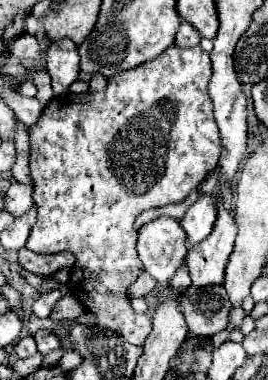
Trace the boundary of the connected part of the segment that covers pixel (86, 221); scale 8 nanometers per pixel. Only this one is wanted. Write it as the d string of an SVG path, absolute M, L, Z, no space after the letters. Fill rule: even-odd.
M169 46L169 50L155 60L109 78L105 92L69 92L61 98L53 98L39 120L27 126L33 200L39 208L39 220L25 248L38 254L73 252L77 262L71 272L71 292L97 314L99 326L121 332L121 336L135 346L143 346L151 332L151 316L135 314L127 298L129 284L141 272L141 262L135 252L133 222L143 210L183 202L189 192L199 188L207 174L217 168L221 144L213 120L213 104L207 94L209 78L211 58L207 52L199 46L187 50Z

